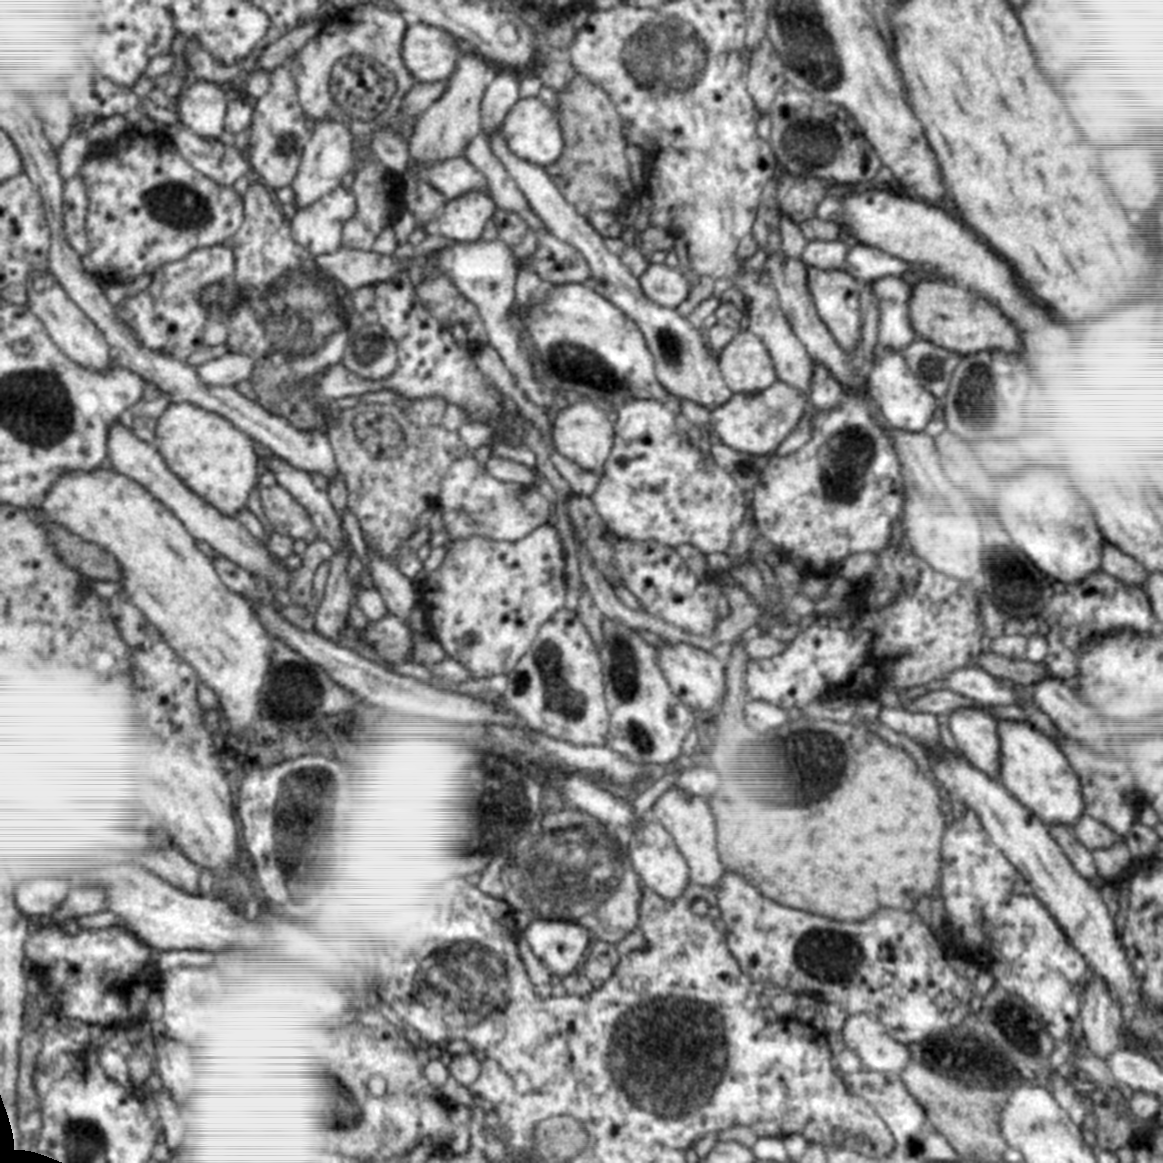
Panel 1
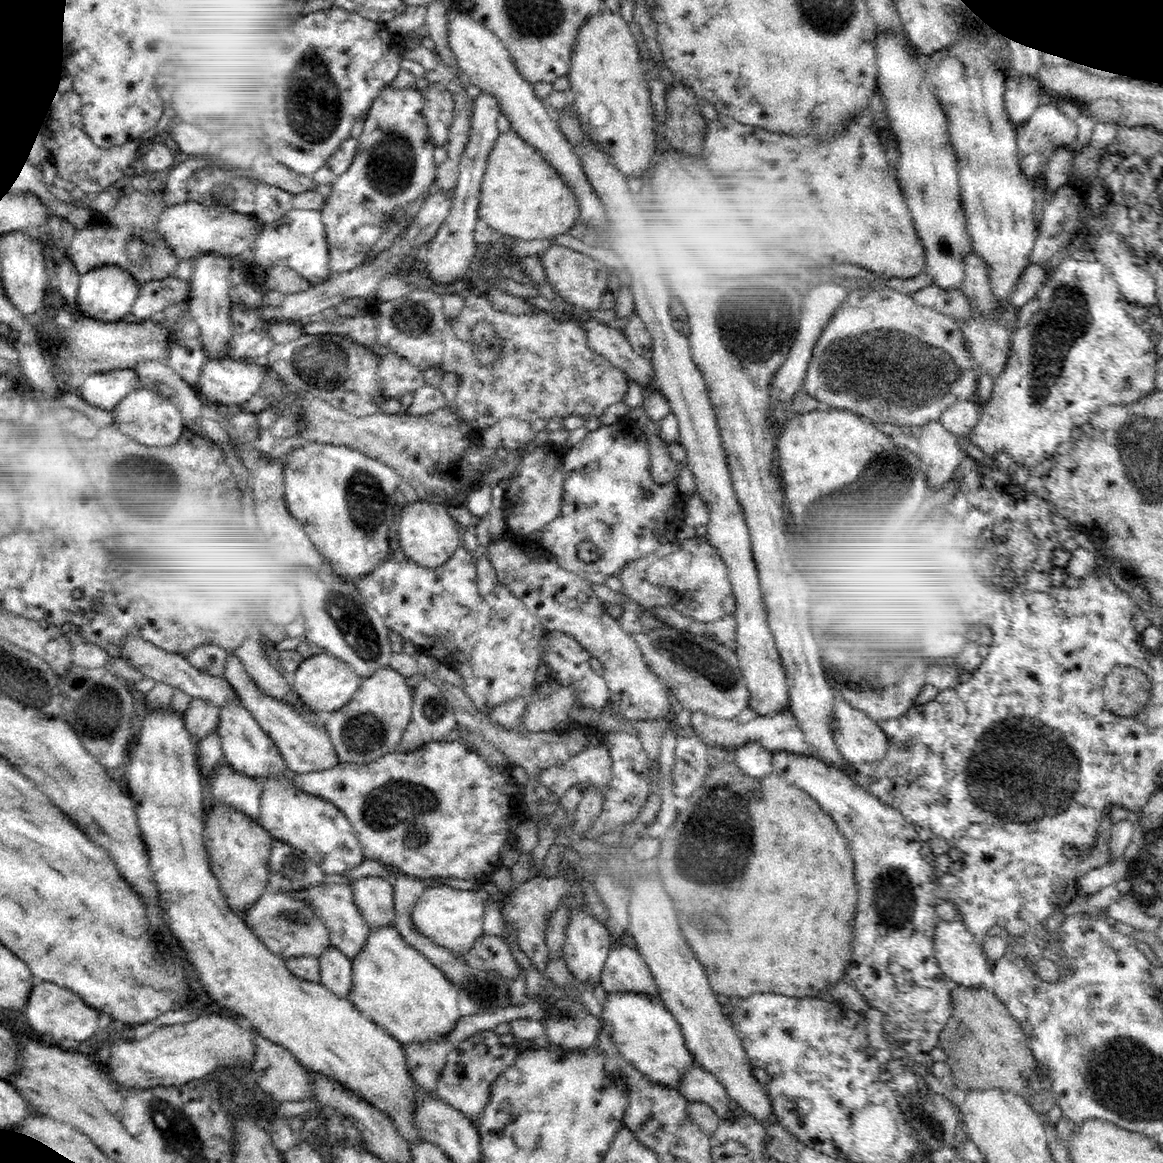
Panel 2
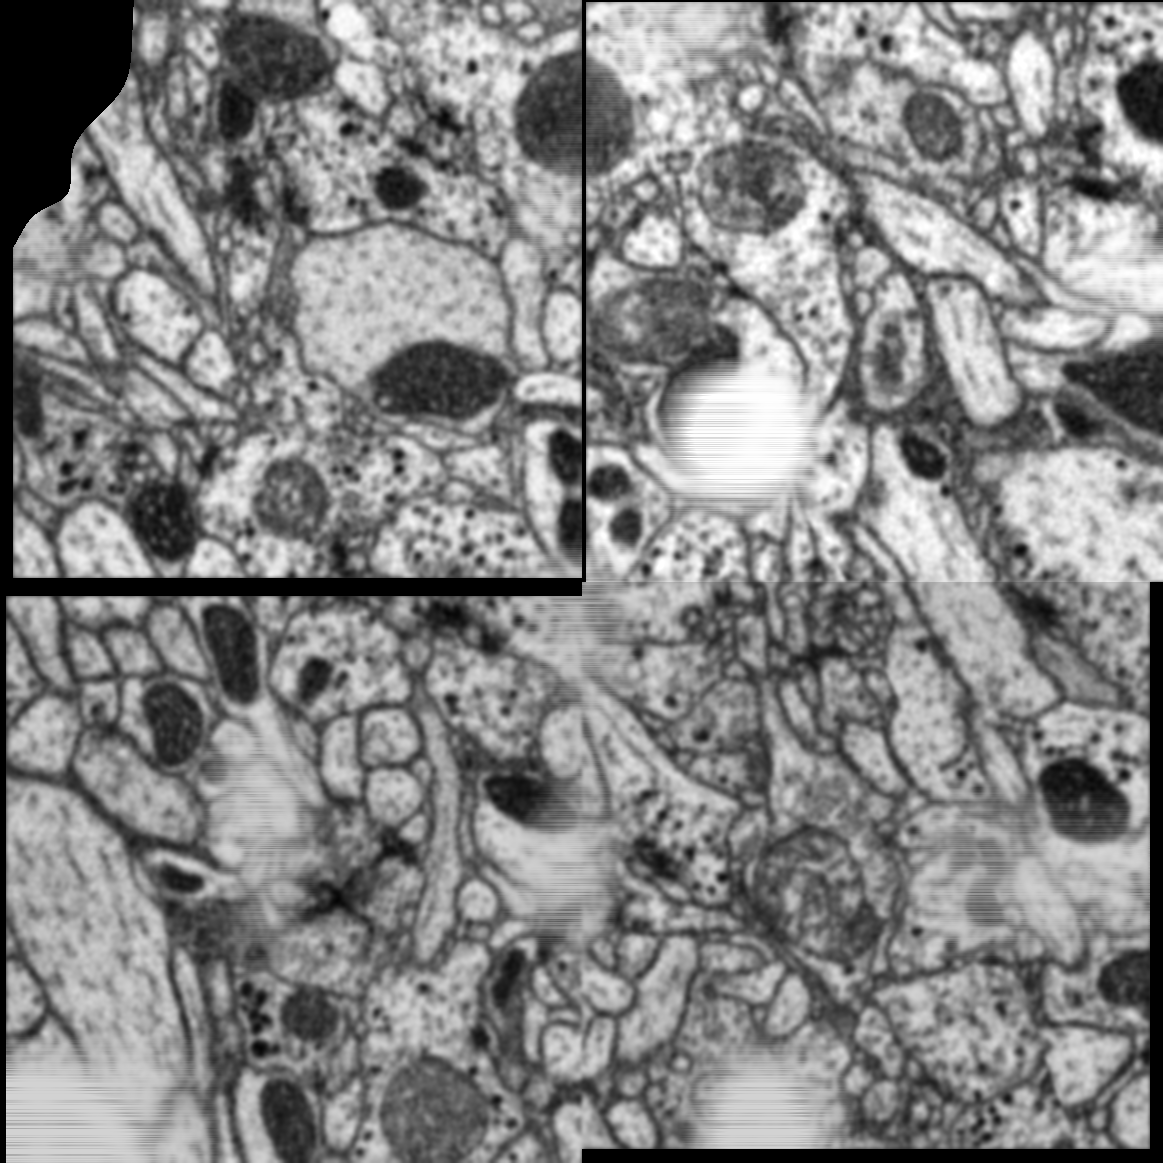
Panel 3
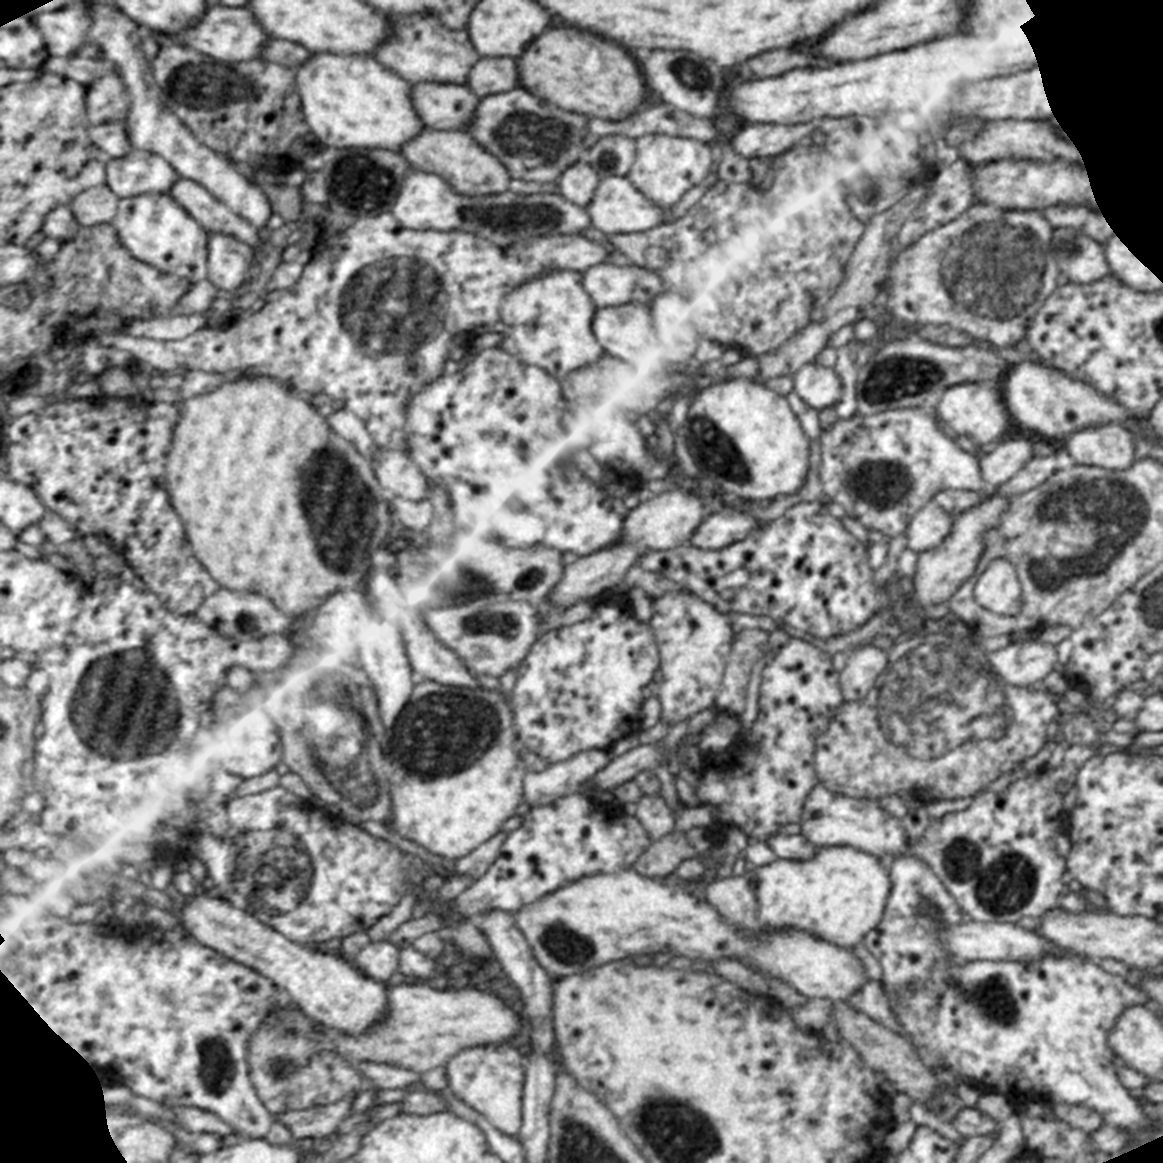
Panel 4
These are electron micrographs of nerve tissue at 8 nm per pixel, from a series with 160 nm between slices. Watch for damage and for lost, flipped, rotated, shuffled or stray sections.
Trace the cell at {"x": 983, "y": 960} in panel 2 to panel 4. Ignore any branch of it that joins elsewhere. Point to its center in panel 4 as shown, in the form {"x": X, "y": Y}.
{"x": 18, "y": 508}

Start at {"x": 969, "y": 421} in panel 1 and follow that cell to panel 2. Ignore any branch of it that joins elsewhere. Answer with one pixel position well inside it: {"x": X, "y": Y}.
{"x": 287, "y": 927}

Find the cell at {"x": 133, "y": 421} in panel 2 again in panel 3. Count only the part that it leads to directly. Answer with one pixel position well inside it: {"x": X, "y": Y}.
{"x": 569, "y": 1056}

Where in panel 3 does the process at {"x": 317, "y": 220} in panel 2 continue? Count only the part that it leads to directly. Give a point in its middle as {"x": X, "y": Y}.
{"x": 758, "y": 987}

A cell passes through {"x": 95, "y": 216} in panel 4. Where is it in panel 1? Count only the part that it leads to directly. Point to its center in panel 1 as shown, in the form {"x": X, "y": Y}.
{"x": 1094, "y": 835}

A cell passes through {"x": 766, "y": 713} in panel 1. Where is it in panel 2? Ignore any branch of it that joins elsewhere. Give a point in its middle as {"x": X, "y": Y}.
{"x": 691, "y": 766}

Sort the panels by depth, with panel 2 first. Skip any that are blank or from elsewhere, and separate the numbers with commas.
2, 1, 3, 4

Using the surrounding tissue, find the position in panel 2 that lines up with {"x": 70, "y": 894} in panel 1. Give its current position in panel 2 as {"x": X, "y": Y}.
{"x": 1002, "y": 155}

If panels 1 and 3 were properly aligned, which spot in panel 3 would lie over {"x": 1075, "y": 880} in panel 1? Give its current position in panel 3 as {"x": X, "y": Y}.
{"x": 154, "y": 229}

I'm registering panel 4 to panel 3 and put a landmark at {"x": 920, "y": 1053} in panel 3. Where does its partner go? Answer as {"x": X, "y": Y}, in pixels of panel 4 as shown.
{"x": 1131, "y": 762}

